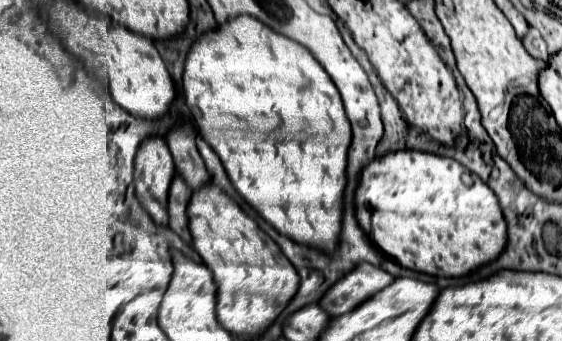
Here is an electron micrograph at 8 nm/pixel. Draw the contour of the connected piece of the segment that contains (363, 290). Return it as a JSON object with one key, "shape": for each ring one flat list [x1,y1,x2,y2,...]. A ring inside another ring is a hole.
{"shape":[[360,263,354,271,344,275,338,283,334,283,324,297,320,299,320,307,334,319,344,313,350,313,360,303,368,301,370,295,382,291,394,281,394,277,380,267,370,263]]}

